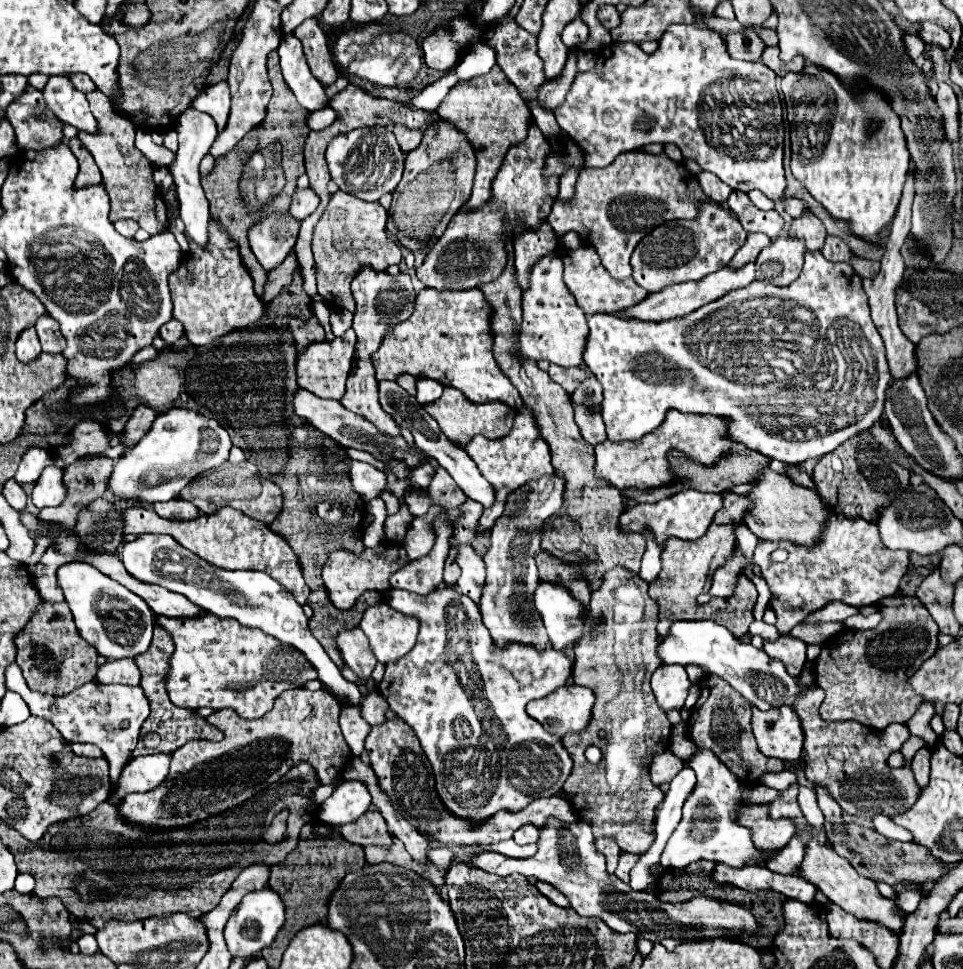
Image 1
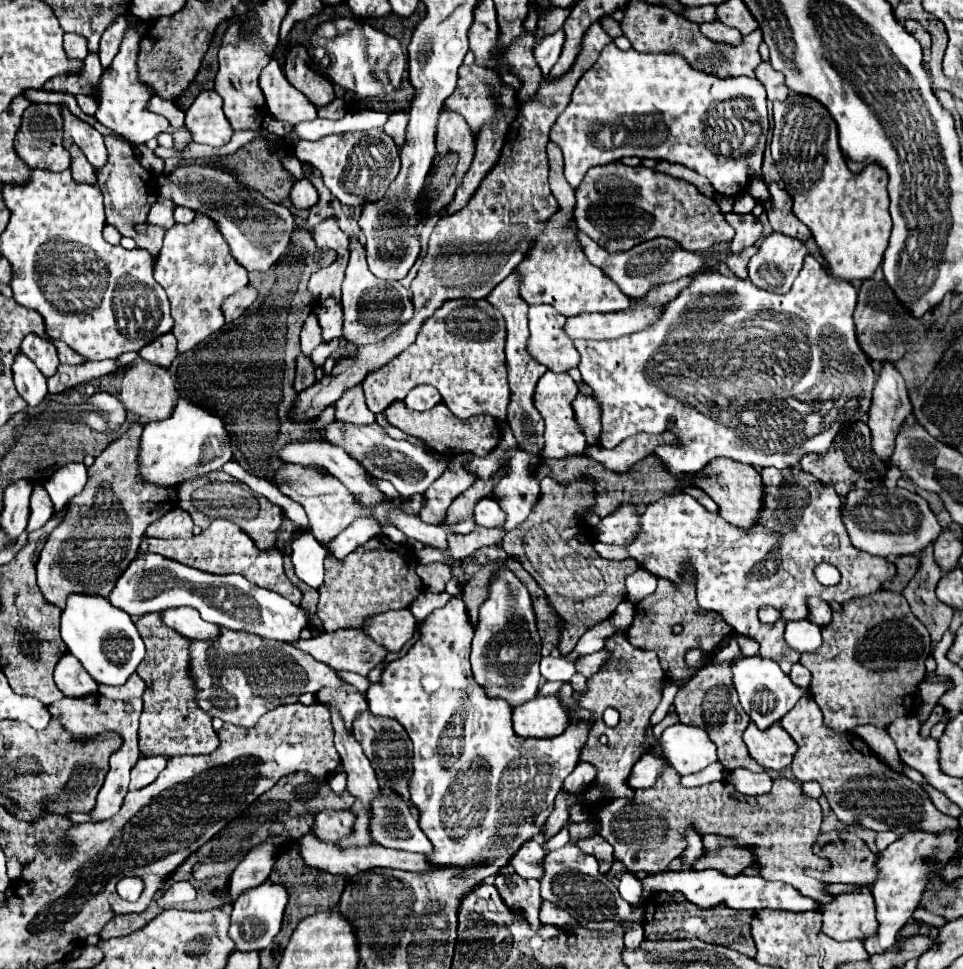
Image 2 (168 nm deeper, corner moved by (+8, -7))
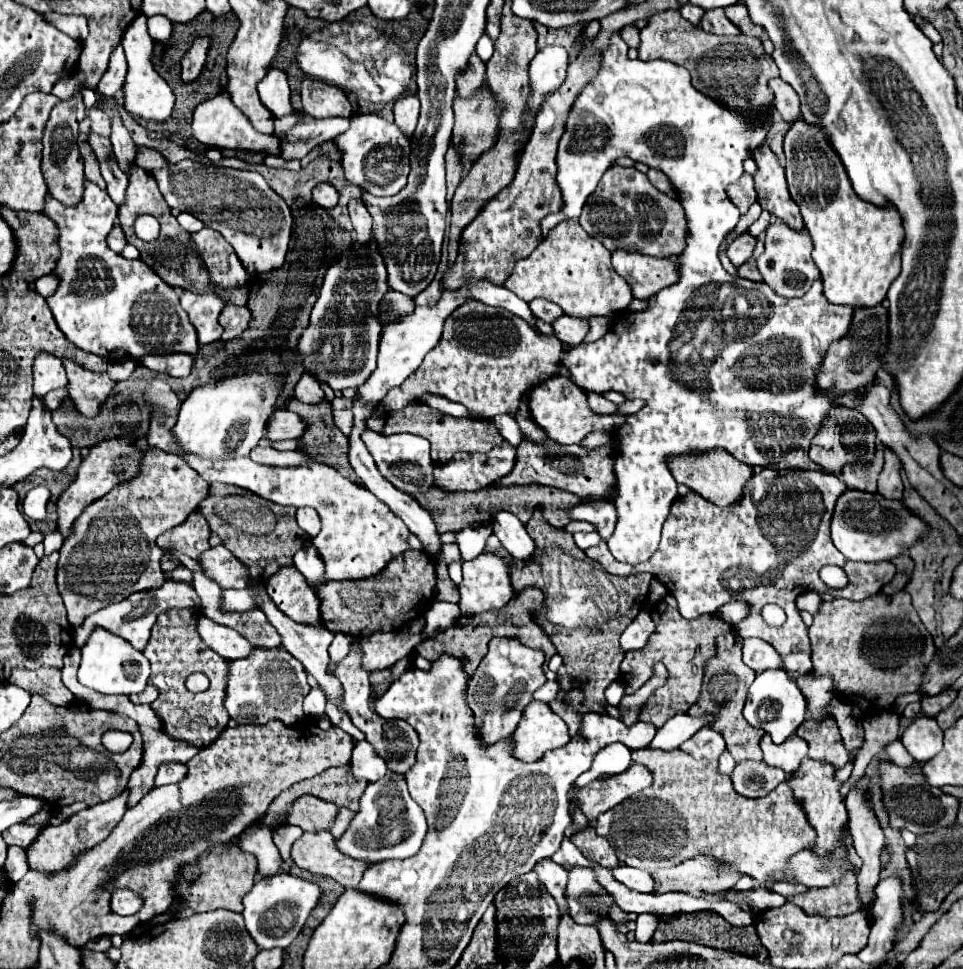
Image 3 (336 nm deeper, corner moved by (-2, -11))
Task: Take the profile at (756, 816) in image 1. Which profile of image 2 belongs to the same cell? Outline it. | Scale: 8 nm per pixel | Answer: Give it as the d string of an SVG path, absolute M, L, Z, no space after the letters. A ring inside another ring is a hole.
M708 834L704 836L704 854L694 862L694 870L714 868L726 876L738 876L752 864L752 856L746 848L734 846L732 838Z

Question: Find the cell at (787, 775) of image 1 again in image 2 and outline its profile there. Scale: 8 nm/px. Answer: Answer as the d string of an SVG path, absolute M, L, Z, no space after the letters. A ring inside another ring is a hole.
M738 768L732 770L728 776L728 782L740 792L740 794L748 794L748 796L760 796L766 794L772 786L772 778L768 776L768 772L750 772L746 768Z

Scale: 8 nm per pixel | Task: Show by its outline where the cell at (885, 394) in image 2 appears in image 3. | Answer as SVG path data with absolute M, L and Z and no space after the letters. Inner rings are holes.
M884 448L884 470L878 478L878 490L882 496L888 496L888 498L898 498L902 496L902 478L900 478L900 472L902 472L902 462L898 458L898 454L894 454L894 450L890 448Z

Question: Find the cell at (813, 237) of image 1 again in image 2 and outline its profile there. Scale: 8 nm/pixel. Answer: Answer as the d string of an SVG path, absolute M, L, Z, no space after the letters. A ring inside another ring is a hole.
M768 182L768 190L770 190L770 200L760 202L760 204L766 210L772 228L786 236L798 238L802 242L810 240L810 230L806 230L806 226L800 224L798 218L794 218L794 214L792 214L790 196L776 182Z

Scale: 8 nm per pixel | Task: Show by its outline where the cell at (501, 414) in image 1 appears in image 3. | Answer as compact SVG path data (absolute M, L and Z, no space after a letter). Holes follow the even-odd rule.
M412 402L404 410L398 412L388 412L386 414L386 426L382 434L398 434L398 432L408 432L408 434L418 434L432 444L432 460L436 464L446 464L456 452L488 452L494 446L500 446L504 440L490 420L470 420L470 418L454 418L446 416L438 410L432 410L424 406L422 402Z

